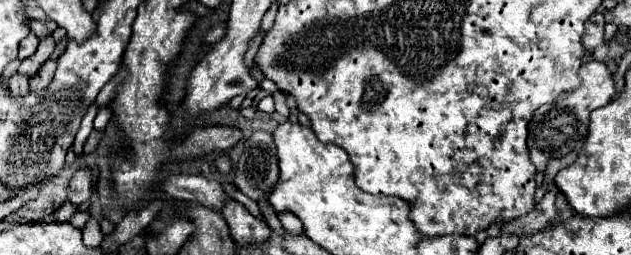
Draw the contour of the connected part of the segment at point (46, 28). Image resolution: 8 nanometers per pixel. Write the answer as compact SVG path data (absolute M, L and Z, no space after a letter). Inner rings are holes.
M46 19L46 21L30 21L30 29L38 35L38 37L44 37L44 35L50 35L54 29L56 29L56 23Z

